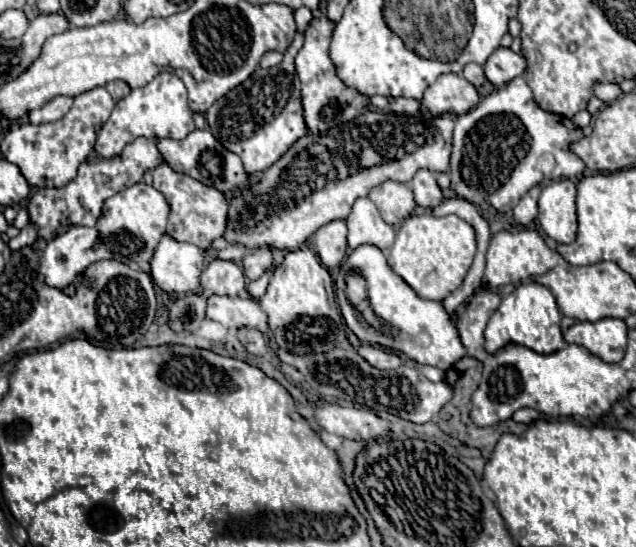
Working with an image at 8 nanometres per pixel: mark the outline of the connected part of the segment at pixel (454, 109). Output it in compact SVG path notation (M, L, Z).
M442 74L422 98L430 114L466 114L478 104L478 90L460 74Z

